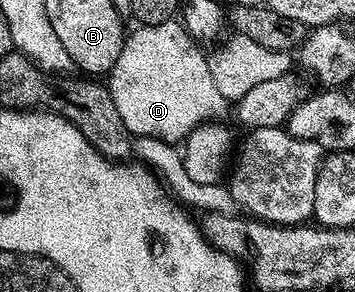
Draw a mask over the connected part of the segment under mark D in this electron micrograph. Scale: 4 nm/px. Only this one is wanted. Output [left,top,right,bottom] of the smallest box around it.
[107,18,228,145]

